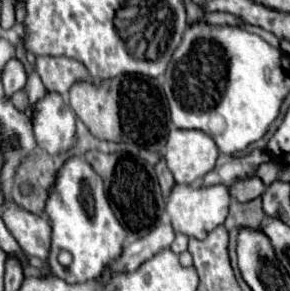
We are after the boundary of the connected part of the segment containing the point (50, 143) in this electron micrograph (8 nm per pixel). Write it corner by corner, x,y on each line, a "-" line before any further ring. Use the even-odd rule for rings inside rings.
45,94
35,106
33,132
37,146
49,154
59,154
75,144
75,114
59,94

